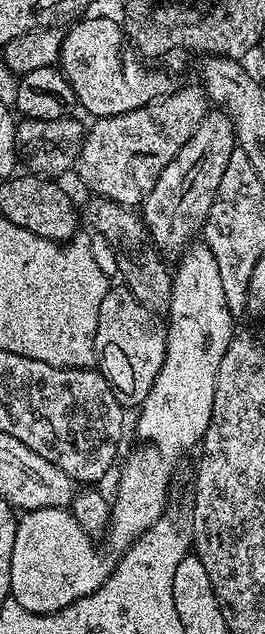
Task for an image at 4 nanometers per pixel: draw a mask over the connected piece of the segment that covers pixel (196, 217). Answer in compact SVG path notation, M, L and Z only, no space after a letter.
M220 108L209 109L202 124L194 128L194 136L182 144L178 156L162 168L154 188L142 203L142 217L147 237L161 255L179 256L193 245L192 238L204 229L210 206L217 195L218 184L229 163L230 154L238 146L231 114Z

